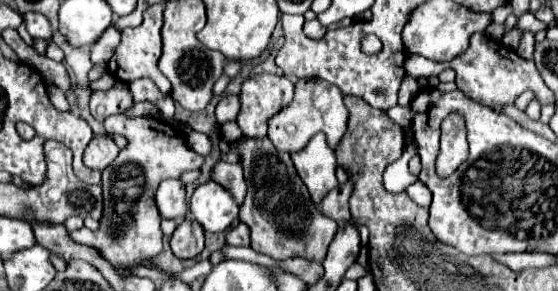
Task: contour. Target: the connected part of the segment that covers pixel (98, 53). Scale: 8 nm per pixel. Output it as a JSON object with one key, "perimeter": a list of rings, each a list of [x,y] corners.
{"perimeter":[[[111,25],[103,35],[101,39],[97,39],[93,45],[91,45],[91,61],[95,65],[107,65],[107,61],[111,59],[115,47],[119,45],[119,39],[121,39],[121,31]]]}

